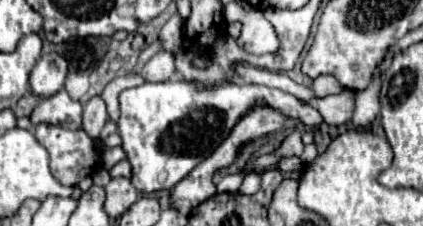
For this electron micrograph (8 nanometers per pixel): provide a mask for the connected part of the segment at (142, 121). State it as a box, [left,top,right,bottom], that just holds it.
[118,81,322,193]

